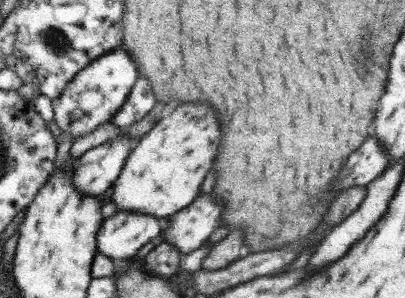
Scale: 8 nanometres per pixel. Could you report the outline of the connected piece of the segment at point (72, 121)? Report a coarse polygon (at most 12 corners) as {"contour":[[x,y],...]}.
{"contour":[[119,48],[52,99],[55,122],[77,138],[110,122],[141,77]]}

